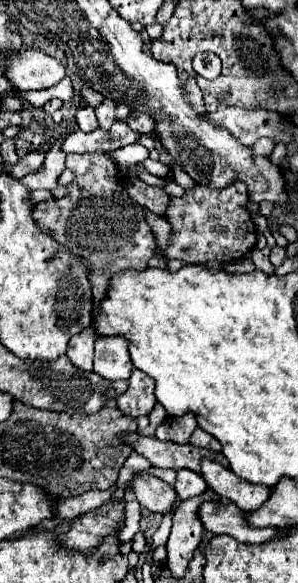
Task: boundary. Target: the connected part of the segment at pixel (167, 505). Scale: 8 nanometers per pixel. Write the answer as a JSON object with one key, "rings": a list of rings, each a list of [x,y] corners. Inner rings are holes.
{"rings":[[[136,473],[134,495],[138,497],[138,503],[152,513],[174,513],[176,491],[172,485],[160,481],[158,477],[152,477],[148,473]]]}

